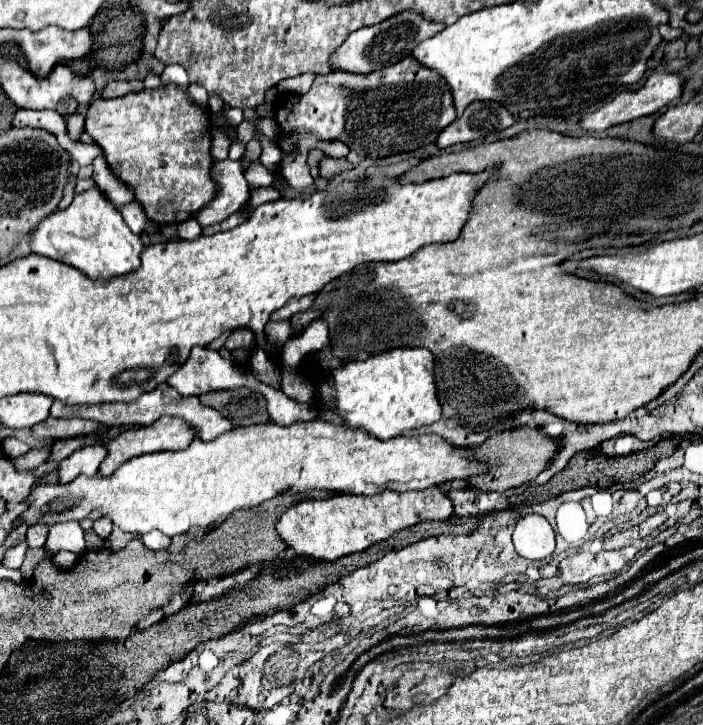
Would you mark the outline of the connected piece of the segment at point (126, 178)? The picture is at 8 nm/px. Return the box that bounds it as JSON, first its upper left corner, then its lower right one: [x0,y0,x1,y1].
[86,84,216,224]

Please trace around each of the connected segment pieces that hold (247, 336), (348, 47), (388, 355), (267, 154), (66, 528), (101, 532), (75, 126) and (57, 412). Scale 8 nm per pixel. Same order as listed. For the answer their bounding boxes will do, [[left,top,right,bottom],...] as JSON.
[[224,328,254,350],[332,12,444,74],[314,348,442,440],[254,134,282,172],[46,520,86,556],[94,516,112,538],[66,114,84,142],[50,384,234,440]]

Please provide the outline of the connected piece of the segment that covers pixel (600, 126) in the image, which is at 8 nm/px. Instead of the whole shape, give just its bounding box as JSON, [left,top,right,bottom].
[582,72,684,134]

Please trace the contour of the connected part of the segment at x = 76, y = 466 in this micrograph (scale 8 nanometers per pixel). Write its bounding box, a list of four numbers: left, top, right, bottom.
[60,444,108,484]

